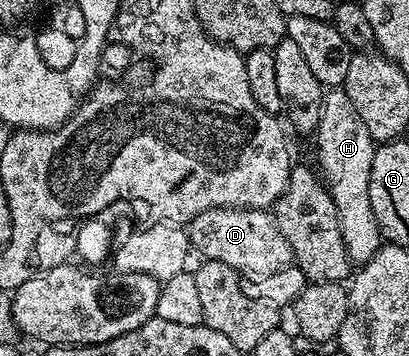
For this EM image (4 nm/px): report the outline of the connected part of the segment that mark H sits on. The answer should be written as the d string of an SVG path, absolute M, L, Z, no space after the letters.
M326 90L319 113L319 125L315 132L316 139L317 163L321 166L319 171L337 210L339 233L343 233L343 245L354 264L365 264L383 244L369 196L375 141L371 133L367 133L367 125L359 121L345 90Z

